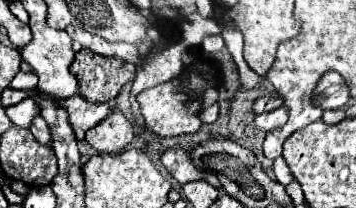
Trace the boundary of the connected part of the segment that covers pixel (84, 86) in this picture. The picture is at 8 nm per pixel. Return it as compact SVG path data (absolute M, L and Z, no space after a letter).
M81 49L75 55L69 71L79 81L81 97L89 99L91 103L105 103L117 97L125 83L135 79L137 65Z

